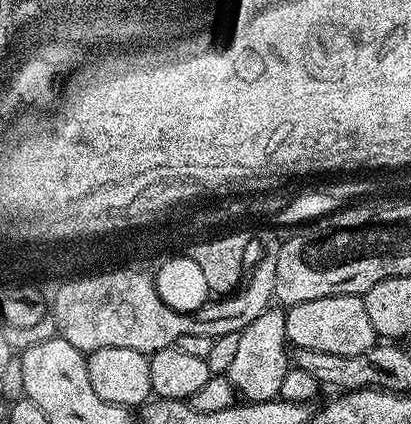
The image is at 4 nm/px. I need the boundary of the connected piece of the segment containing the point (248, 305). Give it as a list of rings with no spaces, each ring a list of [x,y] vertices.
[[[269,252],[260,263],[252,270],[252,279],[245,281],[242,288],[235,291],[233,298],[224,298],[221,302],[215,302],[215,300],[209,300],[205,303],[203,309],[196,313],[180,314],[175,311],[174,308],[170,308],[159,298],[159,294],[156,291],[155,281],[151,277],[148,278],[144,274],[131,274],[131,269],[125,268],[116,271],[110,271],[105,274],[89,273],[87,276],[73,277],[71,280],[63,283],[64,287],[56,294],[56,302],[54,298],[54,317],[56,319],[56,328],[59,337],[65,338],[70,344],[74,344],[74,348],[83,350],[85,352],[91,352],[100,348],[134,348],[134,352],[142,352],[146,355],[152,355],[154,352],[158,352],[162,348],[167,346],[174,346],[179,343],[180,337],[185,334],[186,336],[206,336],[207,338],[217,338],[218,336],[226,336],[227,334],[239,334],[240,331],[245,330],[254,320],[258,320],[258,316],[262,316],[264,311],[269,309],[273,305],[276,296],[276,256],[275,253]]]

